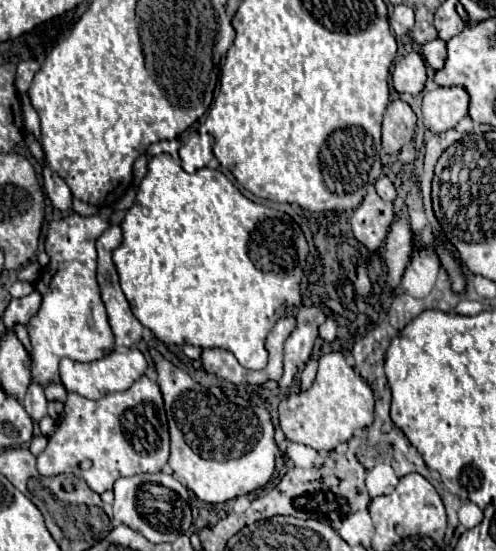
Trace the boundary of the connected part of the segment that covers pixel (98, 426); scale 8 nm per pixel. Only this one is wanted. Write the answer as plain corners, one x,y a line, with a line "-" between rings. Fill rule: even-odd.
141,376
129,390
105,394
101,400
87,400
79,394
67,394
65,414
59,420
55,434
49,438
47,448
37,456
37,468
39,468
39,474
43,476
55,476
55,474
67,474
67,472
77,474
85,478
91,490
101,494
105,490
111,490
115,480
121,476
161,472
167,460
169,460
169,428
167,428
167,416
163,408
163,396
157,382
149,380
147,376
-
83,460
91,460
93,466
89,470
79,468

